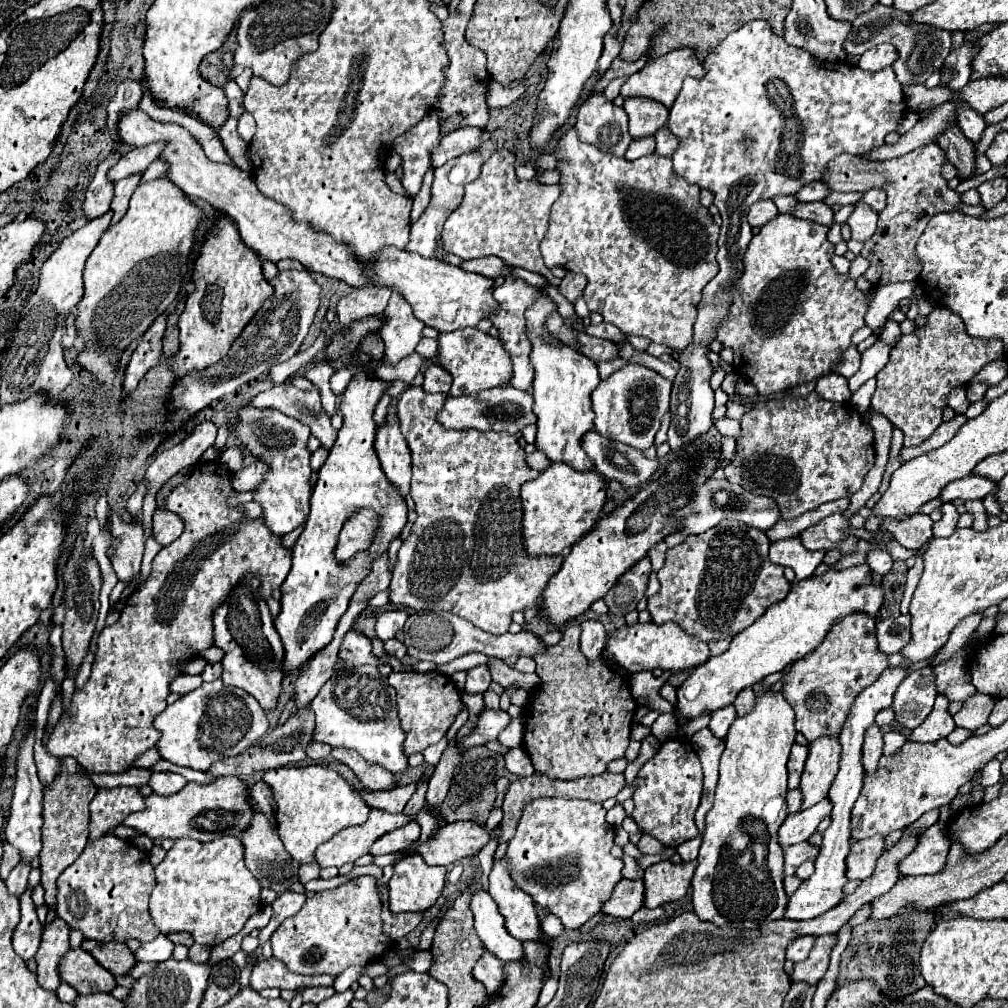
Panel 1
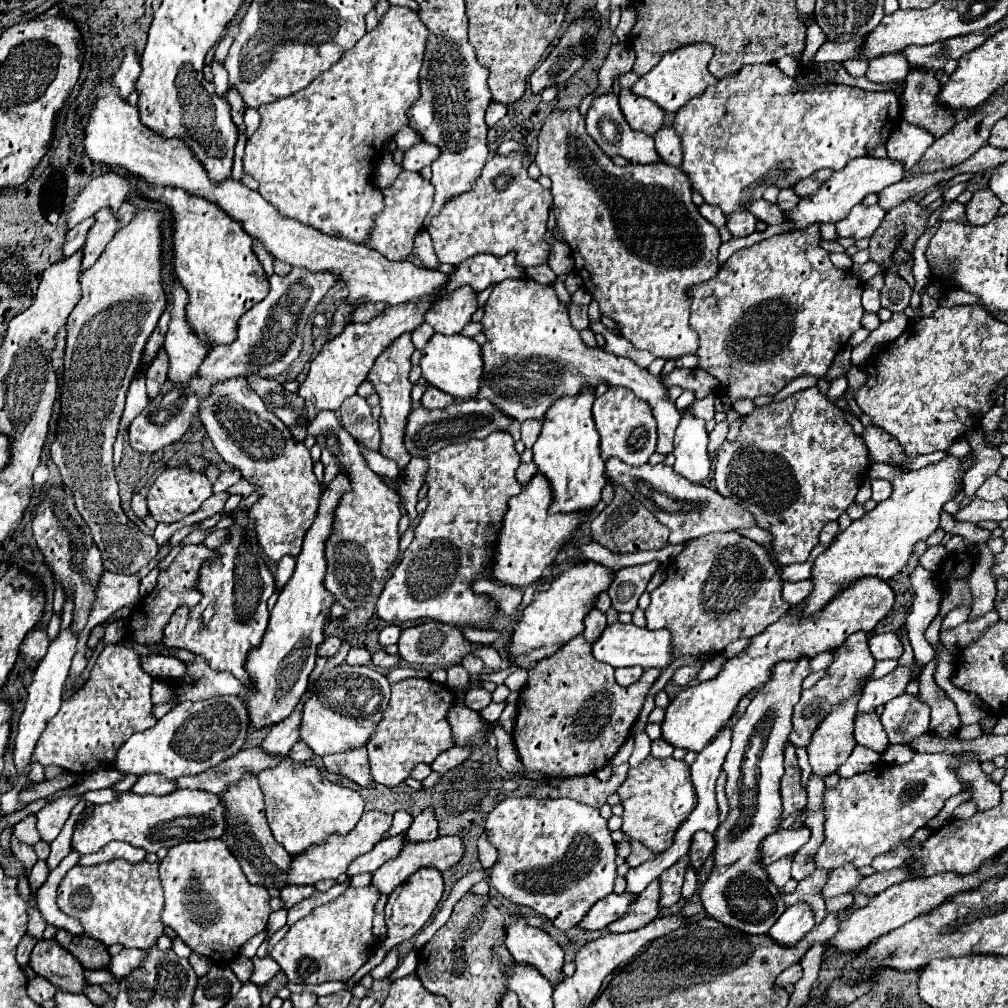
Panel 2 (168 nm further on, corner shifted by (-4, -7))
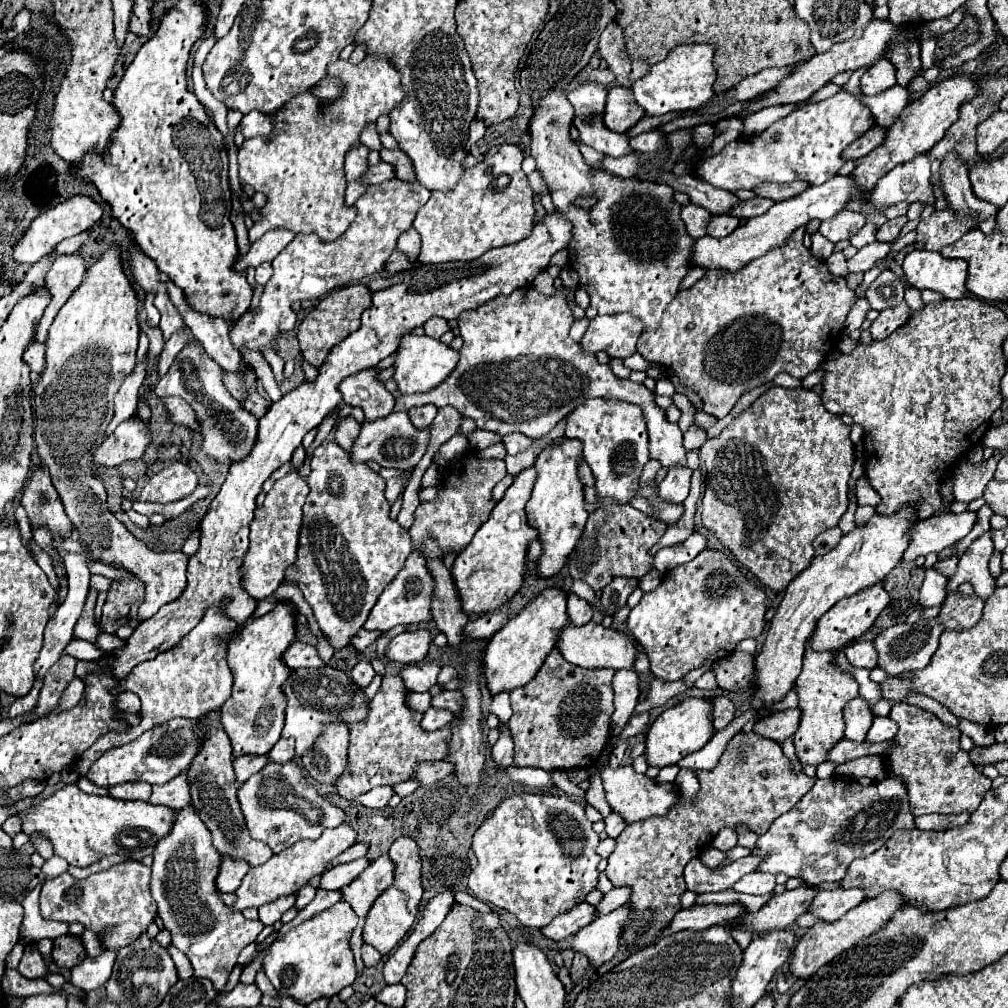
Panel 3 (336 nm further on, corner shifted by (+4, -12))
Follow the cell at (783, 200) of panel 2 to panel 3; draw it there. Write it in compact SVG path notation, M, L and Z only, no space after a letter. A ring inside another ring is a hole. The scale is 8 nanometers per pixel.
M755 197L755 199L751 199L751 201L743 201L743 205L741 207L735 207L735 211L731 213L731 215L735 215L735 217L745 217L745 219L749 219L749 217L755 217L755 215L761 215L761 213L765 213L769 207L773 207L775 203L773 201L769 201L769 199L763 199L763 197Z

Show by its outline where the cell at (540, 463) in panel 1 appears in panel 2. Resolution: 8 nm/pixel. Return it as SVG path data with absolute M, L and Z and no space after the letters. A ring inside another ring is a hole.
M529 462L529 464L521 464L521 466L517 468L515 478L517 478L519 484L527 484L535 474L537 474L537 466L535 466L533 462Z

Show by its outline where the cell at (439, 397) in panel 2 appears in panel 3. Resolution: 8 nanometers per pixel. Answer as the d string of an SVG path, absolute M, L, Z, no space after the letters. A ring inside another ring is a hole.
M421 405L417 409L409 409L409 417L411 417L411 423L419 429L427 427L437 415L437 407L435 405Z

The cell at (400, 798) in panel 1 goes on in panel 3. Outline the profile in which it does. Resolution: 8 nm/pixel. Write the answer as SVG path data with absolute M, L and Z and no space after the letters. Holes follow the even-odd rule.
M427 709L425 717L421 721L423 729L441 729L443 725L453 721L453 713L449 713L447 709Z

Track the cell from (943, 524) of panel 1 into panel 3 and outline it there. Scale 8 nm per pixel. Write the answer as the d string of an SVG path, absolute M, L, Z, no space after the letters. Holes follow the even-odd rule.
M997 457L981 463L979 467L971 467L967 461L961 463L955 471L955 485L953 495L957 501L969 503L983 495L987 481L993 477L997 465Z

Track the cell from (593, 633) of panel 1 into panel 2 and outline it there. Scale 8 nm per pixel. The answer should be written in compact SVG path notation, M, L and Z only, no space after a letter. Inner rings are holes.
M593 608L587 616L585 616L585 632L583 632L583 636L585 636L585 640L587 642L593 642L593 640L597 640L597 636L601 634L601 628L605 628L605 614L601 612L601 610L597 610L597 608Z

